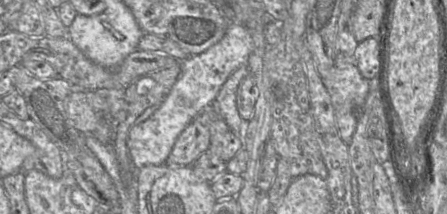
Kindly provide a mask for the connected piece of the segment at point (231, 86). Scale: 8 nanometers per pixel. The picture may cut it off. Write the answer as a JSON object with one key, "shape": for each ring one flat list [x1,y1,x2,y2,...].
{"shape":[[248,63,239,66,226,80,218,95,213,108,229,126,229,128,241,139,245,139,247,123,238,113,236,105,236,93,240,82,249,74]]}

